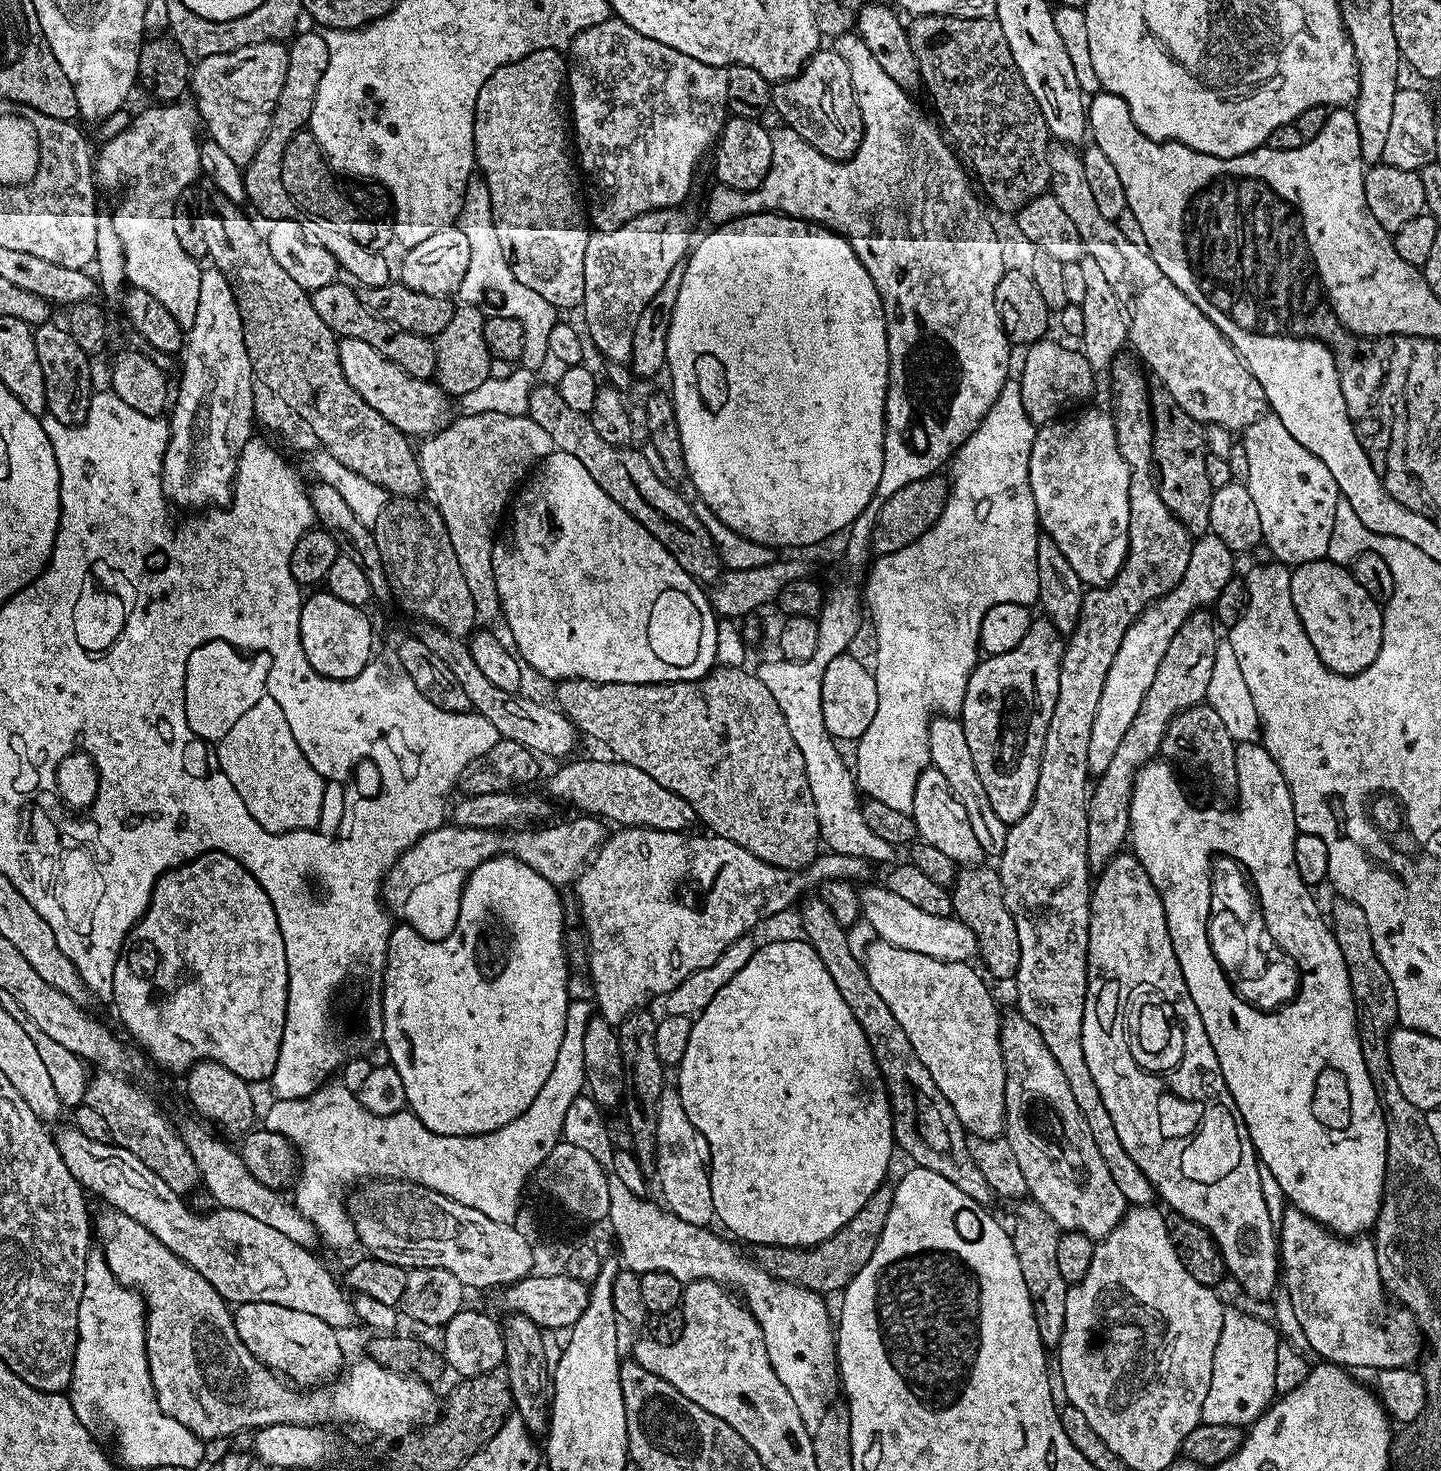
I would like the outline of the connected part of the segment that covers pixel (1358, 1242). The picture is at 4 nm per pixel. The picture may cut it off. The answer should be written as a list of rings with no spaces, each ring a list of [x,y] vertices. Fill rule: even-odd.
[[[1288,1206],[1284,1209],[1284,1217],[1278,1222],[1278,1255],[1283,1291],[1288,1293],[1294,1306],[1294,1315],[1302,1326],[1302,1334],[1306,1334],[1307,1347],[1313,1348],[1321,1361],[1339,1364],[1349,1370],[1381,1370],[1406,1368],[1421,1359],[1422,1337],[1416,1318],[1407,1308],[1397,1306],[1386,1295],[1378,1274],[1376,1245],[1367,1235],[1360,1234],[1355,1238],[1337,1236],[1314,1218],[1302,1214],[1302,1210]]]

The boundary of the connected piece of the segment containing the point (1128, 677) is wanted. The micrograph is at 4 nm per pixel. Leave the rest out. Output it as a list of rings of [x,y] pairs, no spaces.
[[[1211,534],[1197,535],[1192,541],[1190,562],[1186,566],[1186,574],[1182,574],[1182,582],[1178,582],[1178,586],[1160,600],[1148,605],[1130,630],[1126,630],[1126,638],[1122,638],[1122,646],[1118,646],[1118,654],[1114,654],[1110,674],[1106,674],[1102,698],[1098,698],[1098,711],[1094,713],[1094,726],[1090,729],[1090,751],[1086,758],[1093,777],[1101,776],[1110,767],[1114,754],[1118,754],[1118,746],[1142,707],[1142,698],[1146,698],[1146,690],[1150,690],[1154,683],[1154,674],[1158,674],[1158,666],[1170,647],[1170,638],[1178,634],[1178,626],[1182,626],[1192,612],[1215,605],[1218,594],[1222,594],[1222,586],[1234,579],[1232,559],[1234,553],[1222,538]]]

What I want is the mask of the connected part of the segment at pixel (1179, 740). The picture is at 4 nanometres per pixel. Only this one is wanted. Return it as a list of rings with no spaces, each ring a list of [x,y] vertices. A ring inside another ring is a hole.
[[[1207,702],[1182,710],[1170,721],[1159,755],[1177,765],[1185,764],[1186,767],[1201,772],[1222,795],[1232,797],[1237,795],[1240,787],[1238,743],[1226,730],[1226,725],[1218,711]]]

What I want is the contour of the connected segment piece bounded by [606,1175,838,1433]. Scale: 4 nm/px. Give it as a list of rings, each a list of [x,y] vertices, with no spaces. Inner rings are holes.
[[[609,1175],[608,1185],[610,1206],[606,1220],[612,1223],[623,1267],[639,1273],[666,1270],[666,1274],[674,1274],[674,1278],[682,1282],[716,1280],[729,1289],[740,1288],[743,1303],[754,1314],[766,1338],[766,1354],[770,1354],[774,1374],[778,1374],[782,1386],[790,1390],[798,1405],[798,1414],[802,1422],[806,1422],[806,1430],[816,1432],[818,1422],[822,1422],[826,1410],[838,1396],[836,1333],[833,1317],[832,1320],[828,1317],[828,1304],[824,1301],[827,1299],[808,1288],[775,1280],[768,1271],[756,1265],[755,1259],[740,1256],[731,1239],[723,1240],[703,1224],[684,1222],[667,1207],[656,1205],[652,1198],[634,1195],[622,1186],[617,1176]]]

